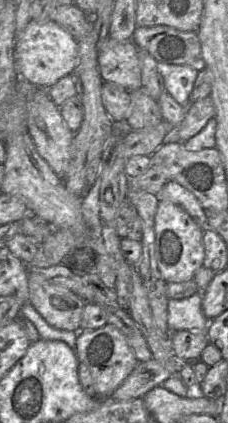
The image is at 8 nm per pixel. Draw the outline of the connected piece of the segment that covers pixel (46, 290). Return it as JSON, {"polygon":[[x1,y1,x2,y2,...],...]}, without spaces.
{"polygon":[[28,271,29,302,52,327,81,331,86,302,68,288,54,284,36,271]]}

